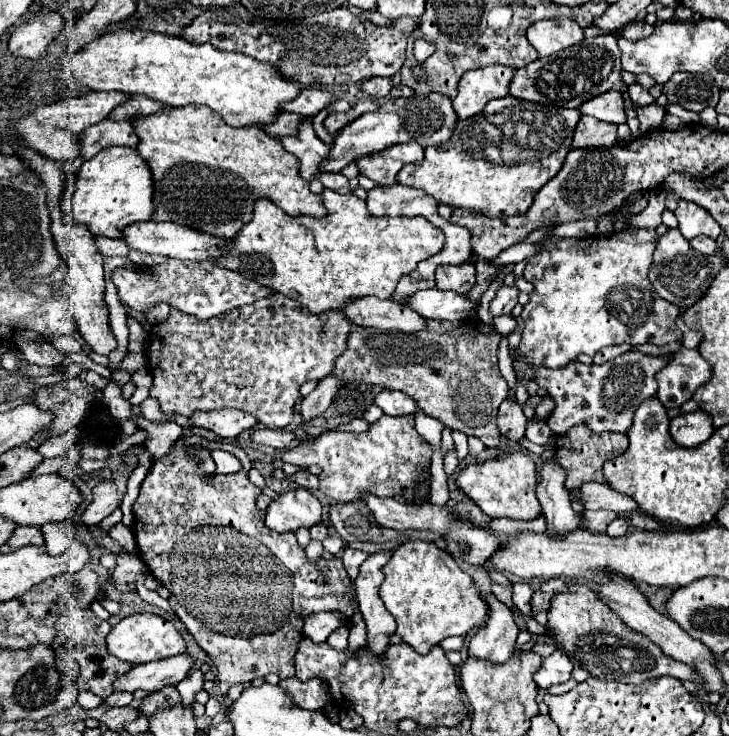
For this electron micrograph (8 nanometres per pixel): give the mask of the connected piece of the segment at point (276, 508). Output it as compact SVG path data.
M295 487L279 493L267 507L265 523L273 531L297 531L299 527L313 527L321 521L323 505L319 499L303 489Z

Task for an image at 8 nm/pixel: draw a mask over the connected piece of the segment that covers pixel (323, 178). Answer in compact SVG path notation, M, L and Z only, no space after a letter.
M321 173L321 175L319 175L319 181L321 181L327 189L333 189L333 191L337 191L337 193L343 193L343 195L351 193L351 189L349 189L349 179L343 177L341 173Z

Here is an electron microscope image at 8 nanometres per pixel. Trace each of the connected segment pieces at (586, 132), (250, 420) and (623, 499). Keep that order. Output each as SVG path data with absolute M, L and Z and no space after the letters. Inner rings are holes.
M583 115L573 137L573 147L611 147L615 125Z
M219 409L219 411L195 411L191 421L197 427L205 427L215 431L221 437L235 439L241 431L257 425L257 419L251 413L235 411L235 409Z
M585 483L579 491L579 501L585 505L585 509L611 509L619 515L627 515L639 505L629 497L619 491L613 491L609 485L603 483Z

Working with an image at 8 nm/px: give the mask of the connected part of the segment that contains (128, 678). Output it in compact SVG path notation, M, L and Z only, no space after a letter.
M183 653L175 655L171 659L159 659L143 665L135 665L131 673L127 673L123 679L115 683L115 691L129 691L135 689L147 689L147 691L159 691L165 685L177 685L187 677L187 673L193 667L193 657Z

